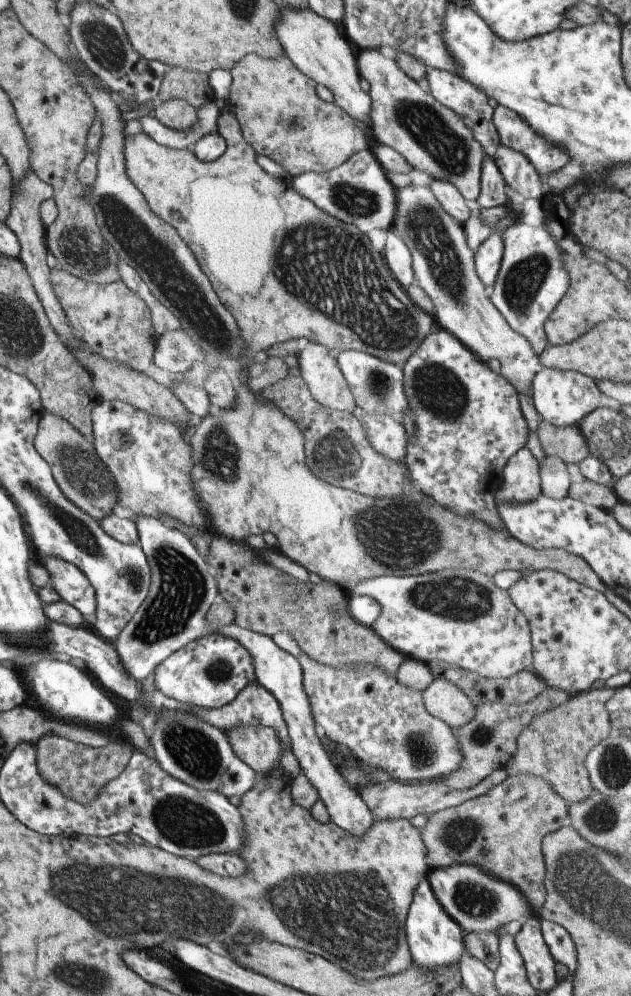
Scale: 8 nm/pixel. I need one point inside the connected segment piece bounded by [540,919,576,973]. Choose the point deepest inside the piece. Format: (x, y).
(561, 947)

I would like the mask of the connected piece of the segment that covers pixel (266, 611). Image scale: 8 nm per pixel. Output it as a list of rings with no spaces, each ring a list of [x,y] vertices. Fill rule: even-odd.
[[[221,535],[207,536],[208,553],[203,556],[211,566],[216,580],[219,596],[233,609],[233,625],[249,629],[259,634],[272,637],[276,632],[289,634],[299,648],[314,661],[321,664],[337,664],[337,662],[369,662],[381,667],[388,675],[396,673],[397,667],[404,658],[398,650],[383,642],[368,626],[359,624],[348,611],[349,596],[335,583],[321,579],[319,582],[297,581],[289,577],[266,561],[258,559],[246,544],[230,541]]]

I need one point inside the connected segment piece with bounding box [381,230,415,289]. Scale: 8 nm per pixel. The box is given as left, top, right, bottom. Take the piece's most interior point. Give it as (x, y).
(396, 255)

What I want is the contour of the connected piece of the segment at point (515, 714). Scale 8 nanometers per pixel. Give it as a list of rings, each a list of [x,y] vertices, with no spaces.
[[[543,687],[537,696],[524,703],[501,704],[500,702],[483,703],[475,707],[475,714],[470,721],[453,730],[458,740],[463,760],[460,766],[449,775],[438,778],[439,782],[452,789],[466,789],[475,786],[482,778],[497,768],[504,768],[516,748],[516,736],[535,715],[561,704],[569,694],[561,689]]]

